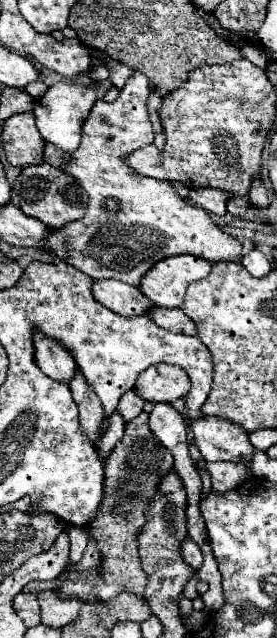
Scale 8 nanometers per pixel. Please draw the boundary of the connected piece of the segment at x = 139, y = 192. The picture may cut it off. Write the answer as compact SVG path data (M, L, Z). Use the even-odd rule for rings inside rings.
M136 71L114 103L96 101L82 127L80 147L62 167L88 193L88 211L84 219L54 231L44 247L92 279L118 279L136 287L156 261L170 255L188 253L218 263L238 261L242 253L242 245L214 225L208 211L184 201L170 181L142 177L126 165L130 153L154 143L146 111L148 95L148 77Z

